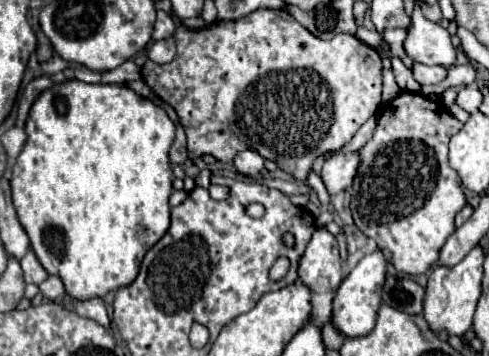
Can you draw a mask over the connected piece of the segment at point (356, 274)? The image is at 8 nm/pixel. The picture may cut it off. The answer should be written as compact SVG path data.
M378 249L370 255L364 255L360 263L344 277L340 283L336 295L334 295L334 309L332 309L332 321L338 331L342 331L346 337L362 337L368 335L374 329L376 313L382 299L382 287L386 281L386 257Z

